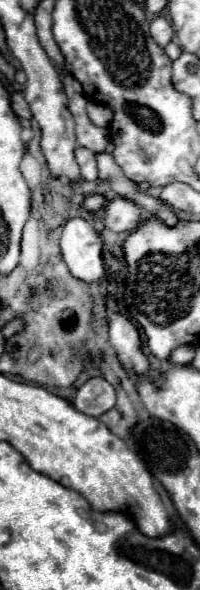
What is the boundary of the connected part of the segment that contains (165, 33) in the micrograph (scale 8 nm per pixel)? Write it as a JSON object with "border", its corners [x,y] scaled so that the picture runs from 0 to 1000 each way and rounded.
{"border":[[[815,27],[765,31],[765,37],[755,37],[755,64],[795,78],[835,78],[855,71],[855,64],[865,64],[865,44],[855,44],[855,37],[835,31],[815,31]]]}

